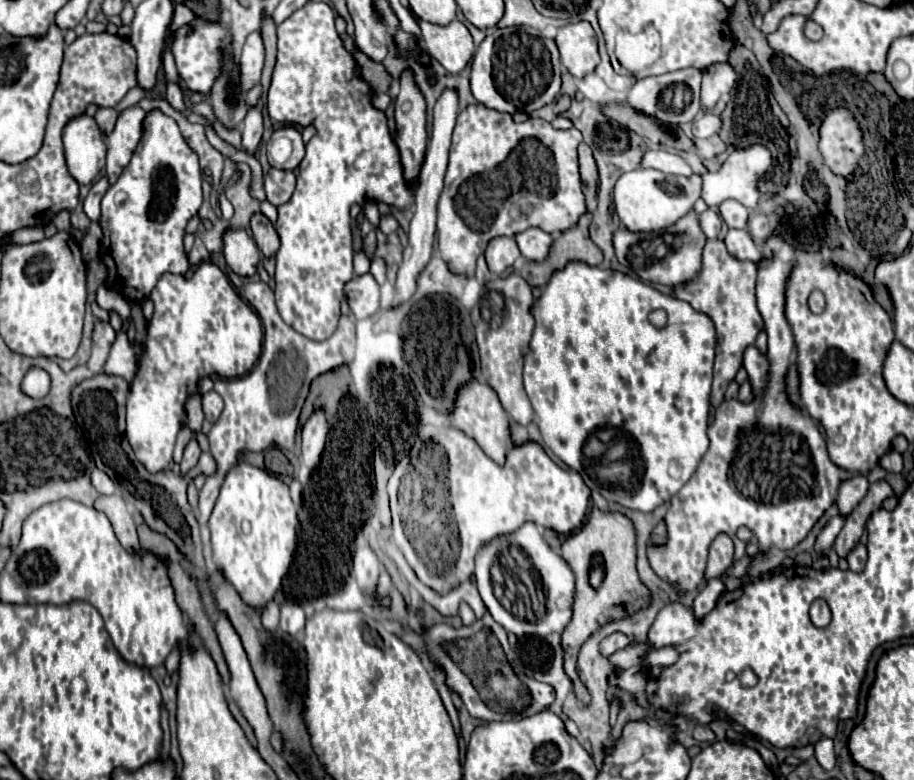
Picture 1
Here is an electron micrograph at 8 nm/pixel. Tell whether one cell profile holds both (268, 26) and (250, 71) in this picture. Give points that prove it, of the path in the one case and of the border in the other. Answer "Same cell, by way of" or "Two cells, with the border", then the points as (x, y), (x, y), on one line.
Two cells, with the border (261, 29), (265, 46), (264, 67)

